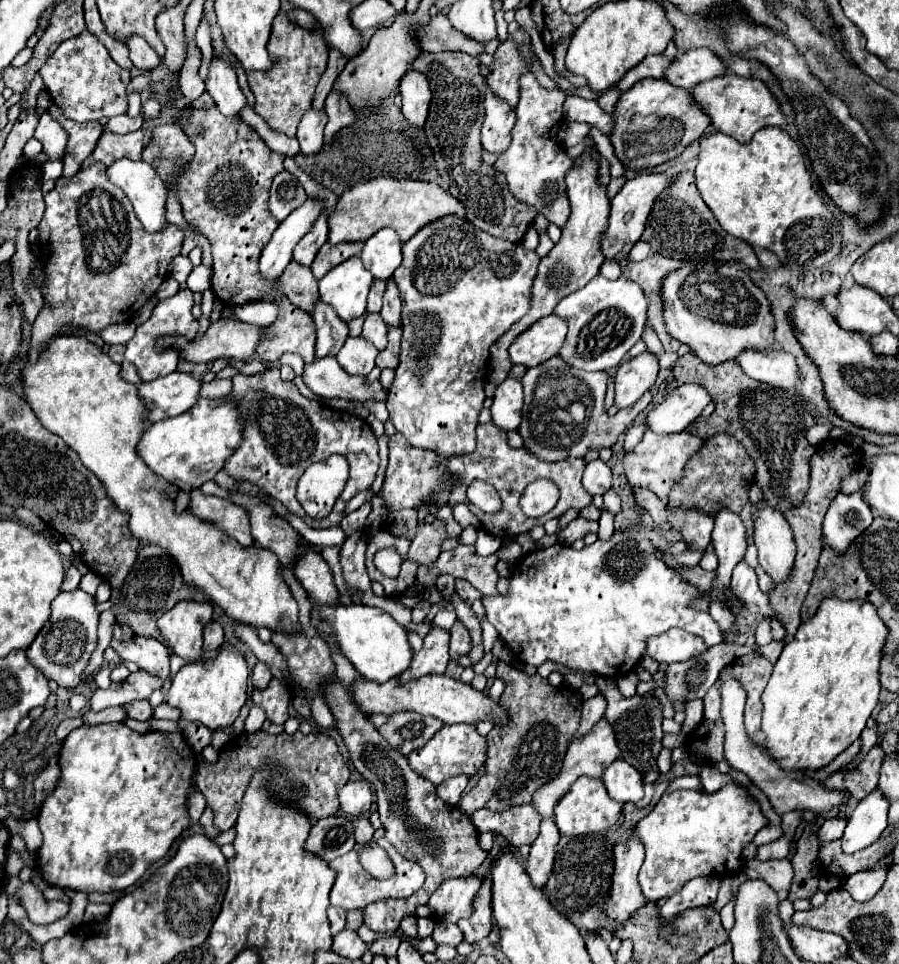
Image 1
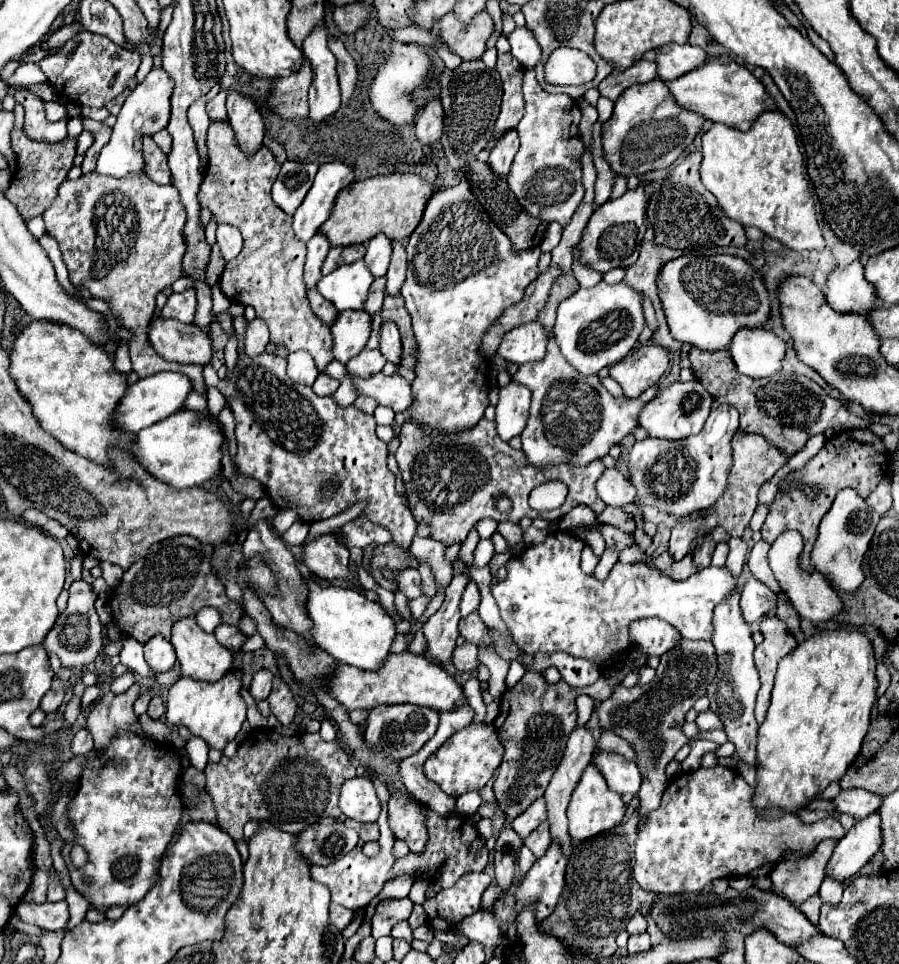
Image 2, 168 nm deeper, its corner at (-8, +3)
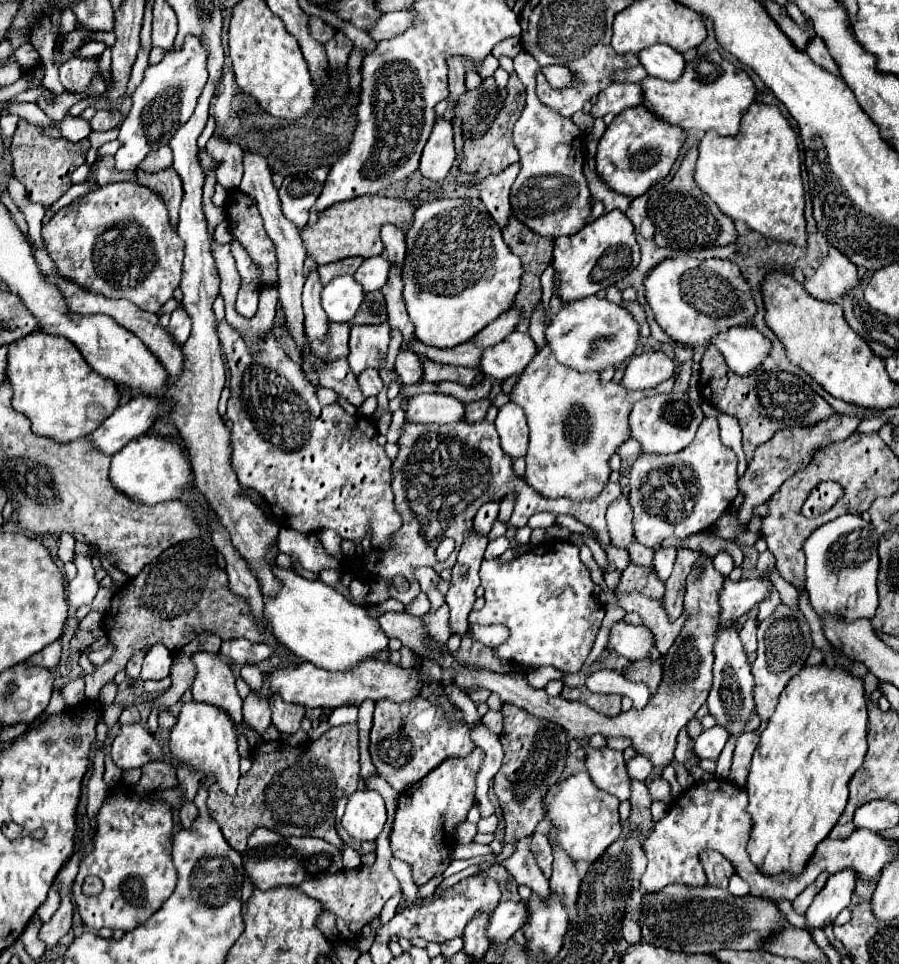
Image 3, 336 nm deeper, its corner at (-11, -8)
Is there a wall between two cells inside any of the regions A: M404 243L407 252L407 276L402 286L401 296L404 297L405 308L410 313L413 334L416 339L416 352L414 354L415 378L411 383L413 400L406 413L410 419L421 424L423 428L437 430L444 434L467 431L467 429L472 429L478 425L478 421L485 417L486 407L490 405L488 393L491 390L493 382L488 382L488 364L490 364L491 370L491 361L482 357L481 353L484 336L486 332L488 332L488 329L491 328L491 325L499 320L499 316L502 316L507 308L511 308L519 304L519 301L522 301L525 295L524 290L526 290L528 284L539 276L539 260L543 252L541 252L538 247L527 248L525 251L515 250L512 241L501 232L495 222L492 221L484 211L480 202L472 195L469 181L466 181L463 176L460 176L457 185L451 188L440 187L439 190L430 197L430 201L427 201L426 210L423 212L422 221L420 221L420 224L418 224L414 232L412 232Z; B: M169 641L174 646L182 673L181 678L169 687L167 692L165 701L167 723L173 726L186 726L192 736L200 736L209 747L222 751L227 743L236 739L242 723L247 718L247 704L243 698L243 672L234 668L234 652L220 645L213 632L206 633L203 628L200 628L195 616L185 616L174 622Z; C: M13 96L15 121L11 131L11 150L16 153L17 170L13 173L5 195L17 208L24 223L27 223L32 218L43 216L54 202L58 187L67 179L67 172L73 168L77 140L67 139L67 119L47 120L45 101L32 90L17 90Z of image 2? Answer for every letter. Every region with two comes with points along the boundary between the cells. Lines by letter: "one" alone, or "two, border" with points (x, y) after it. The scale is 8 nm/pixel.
A: one
B: two, border (234, 668), (230, 669), (216, 681), (194, 679), (185, 675), (181, 677)
C: two, border (15, 103), (18, 102), (23, 108), (22, 129), (31, 139), (50, 142), (66, 139)

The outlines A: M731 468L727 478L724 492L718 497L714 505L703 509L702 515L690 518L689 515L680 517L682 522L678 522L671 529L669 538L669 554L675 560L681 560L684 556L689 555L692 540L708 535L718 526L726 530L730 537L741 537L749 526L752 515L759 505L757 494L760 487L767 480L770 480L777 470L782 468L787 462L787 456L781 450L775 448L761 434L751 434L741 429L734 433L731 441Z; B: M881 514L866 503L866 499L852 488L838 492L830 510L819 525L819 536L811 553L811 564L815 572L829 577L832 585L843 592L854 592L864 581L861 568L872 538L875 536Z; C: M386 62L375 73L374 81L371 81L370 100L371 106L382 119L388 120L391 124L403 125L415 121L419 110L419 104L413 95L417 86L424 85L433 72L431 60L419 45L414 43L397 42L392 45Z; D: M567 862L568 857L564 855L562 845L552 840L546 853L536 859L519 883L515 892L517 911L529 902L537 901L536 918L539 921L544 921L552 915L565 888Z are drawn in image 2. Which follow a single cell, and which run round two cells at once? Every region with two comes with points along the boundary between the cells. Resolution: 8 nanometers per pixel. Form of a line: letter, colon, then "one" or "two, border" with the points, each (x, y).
A: one
B: one
C: one
D: one

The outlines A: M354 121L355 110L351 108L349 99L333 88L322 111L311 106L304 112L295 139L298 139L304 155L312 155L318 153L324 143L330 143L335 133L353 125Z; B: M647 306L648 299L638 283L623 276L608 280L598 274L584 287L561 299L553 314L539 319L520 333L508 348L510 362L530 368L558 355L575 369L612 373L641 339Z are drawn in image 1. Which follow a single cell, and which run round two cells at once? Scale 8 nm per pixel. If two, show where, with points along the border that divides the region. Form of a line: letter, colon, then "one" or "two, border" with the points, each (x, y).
A: two, border (325, 108), (327, 120), (322, 133), (322, 139), (325, 142)
B: two, border (553, 314), (566, 324), (566, 334), (558, 348), (558, 354)

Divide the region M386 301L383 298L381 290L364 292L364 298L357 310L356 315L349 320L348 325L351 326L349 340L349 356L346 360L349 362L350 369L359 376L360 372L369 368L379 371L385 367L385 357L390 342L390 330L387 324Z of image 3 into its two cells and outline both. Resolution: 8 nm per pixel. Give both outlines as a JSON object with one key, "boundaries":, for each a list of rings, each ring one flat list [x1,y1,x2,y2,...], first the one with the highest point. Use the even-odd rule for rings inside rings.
{"boundaries":[[[381,290,369,293,364,292,361,306,359,307,359,310,357,310,356,315,349,320,348,325,382,325,387,322,387,318,386,301,383,298]],[[386,323,382,325,351,326,350,340,349,340,349,356,346,360,349,362,350,369,359,376,360,372,366,371,369,368,379,371,385,367,385,357,387,357,387,350,390,342,390,330]]]}

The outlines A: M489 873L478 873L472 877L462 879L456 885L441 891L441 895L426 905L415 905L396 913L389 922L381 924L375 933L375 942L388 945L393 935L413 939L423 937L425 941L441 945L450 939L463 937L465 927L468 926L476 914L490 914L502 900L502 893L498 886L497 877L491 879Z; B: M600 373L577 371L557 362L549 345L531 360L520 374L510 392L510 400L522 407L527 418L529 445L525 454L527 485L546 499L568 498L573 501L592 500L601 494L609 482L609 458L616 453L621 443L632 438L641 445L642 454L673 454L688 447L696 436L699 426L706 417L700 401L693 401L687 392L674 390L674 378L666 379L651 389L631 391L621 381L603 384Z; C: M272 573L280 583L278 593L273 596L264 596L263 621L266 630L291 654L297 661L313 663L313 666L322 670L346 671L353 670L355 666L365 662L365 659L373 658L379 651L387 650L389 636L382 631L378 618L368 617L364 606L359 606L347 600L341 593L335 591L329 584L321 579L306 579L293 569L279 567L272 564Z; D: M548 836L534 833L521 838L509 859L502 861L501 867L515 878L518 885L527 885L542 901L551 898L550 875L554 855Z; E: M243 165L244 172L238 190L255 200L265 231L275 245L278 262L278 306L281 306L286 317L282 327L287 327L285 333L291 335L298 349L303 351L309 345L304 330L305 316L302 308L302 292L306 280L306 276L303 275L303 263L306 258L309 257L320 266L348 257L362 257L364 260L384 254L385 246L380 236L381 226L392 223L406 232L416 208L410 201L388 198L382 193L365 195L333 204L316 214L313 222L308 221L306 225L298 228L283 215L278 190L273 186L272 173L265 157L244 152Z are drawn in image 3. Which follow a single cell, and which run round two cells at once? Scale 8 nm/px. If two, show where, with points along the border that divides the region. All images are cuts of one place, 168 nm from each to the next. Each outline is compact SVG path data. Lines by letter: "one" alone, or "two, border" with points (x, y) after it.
A: one
B: two, border (673, 390), (644, 396), (629, 411), (627, 422), (631, 437)
C: one
D: two, border (532, 836), (529, 850), (533, 855), (536, 865), (549, 878)
E: two, border (298, 228), (300, 240), (308, 256)

